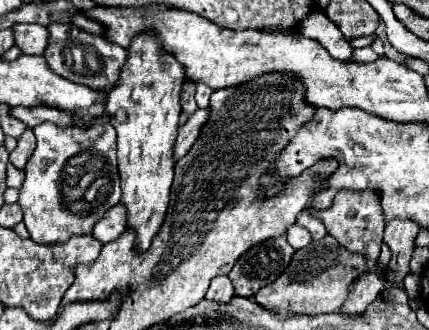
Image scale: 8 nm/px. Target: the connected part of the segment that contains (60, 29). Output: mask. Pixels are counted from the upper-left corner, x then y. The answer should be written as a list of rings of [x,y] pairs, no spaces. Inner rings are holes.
[[[51,23],[47,25],[49,29],[49,43],[45,47],[45,61],[49,63],[49,69],[59,73],[61,77],[73,81],[73,83],[81,83],[81,85],[89,85],[93,89],[111,89],[117,83],[117,75],[121,65],[127,59],[127,51],[119,45],[111,45],[107,39],[103,37],[95,37],[71,23]]]

